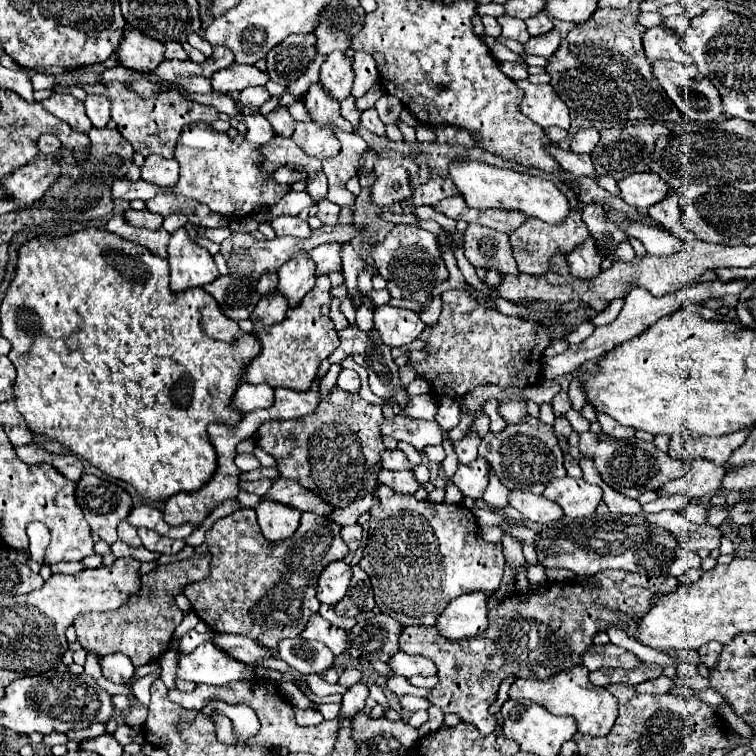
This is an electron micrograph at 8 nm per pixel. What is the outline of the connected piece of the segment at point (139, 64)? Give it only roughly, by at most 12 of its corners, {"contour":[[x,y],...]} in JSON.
{"contour":[[128,31],[118,47],[118,65],[154,71],[164,45]]}

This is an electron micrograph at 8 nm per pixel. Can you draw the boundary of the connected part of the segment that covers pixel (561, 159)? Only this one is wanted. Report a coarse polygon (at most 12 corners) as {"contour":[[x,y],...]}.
{"contour":[[548,147],[562,169],[576,177],[598,179],[590,155]]}

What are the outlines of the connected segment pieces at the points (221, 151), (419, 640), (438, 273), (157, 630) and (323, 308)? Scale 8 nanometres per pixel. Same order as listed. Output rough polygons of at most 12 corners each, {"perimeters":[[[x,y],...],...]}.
{"perimeters":[[[206,123],[184,127],[180,179],[116,179],[112,195],[176,193],[236,221],[288,185],[264,181],[258,145]],[[676,577],[554,581],[490,609],[476,639],[406,627],[438,667],[426,699],[490,735],[500,683],[582,663]],[[396,225],[368,255],[392,299],[448,279],[436,235]],[[210,551],[154,567],[120,611],[82,613],[78,641],[134,665],[170,649],[174,597],[210,575]],[[328,275],[256,333],[248,383],[308,391],[340,345]]]}

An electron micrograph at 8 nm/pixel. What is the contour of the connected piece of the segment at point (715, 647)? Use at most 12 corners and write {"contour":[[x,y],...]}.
{"contour":[[706,643],[700,647],[702,663],[708,669],[716,665],[722,645]]}

